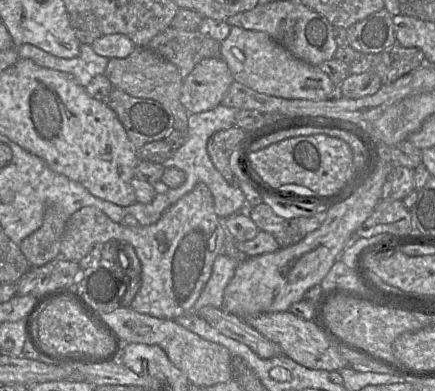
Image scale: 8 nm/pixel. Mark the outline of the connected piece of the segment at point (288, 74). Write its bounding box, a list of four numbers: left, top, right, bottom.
[220,26,338,100]

